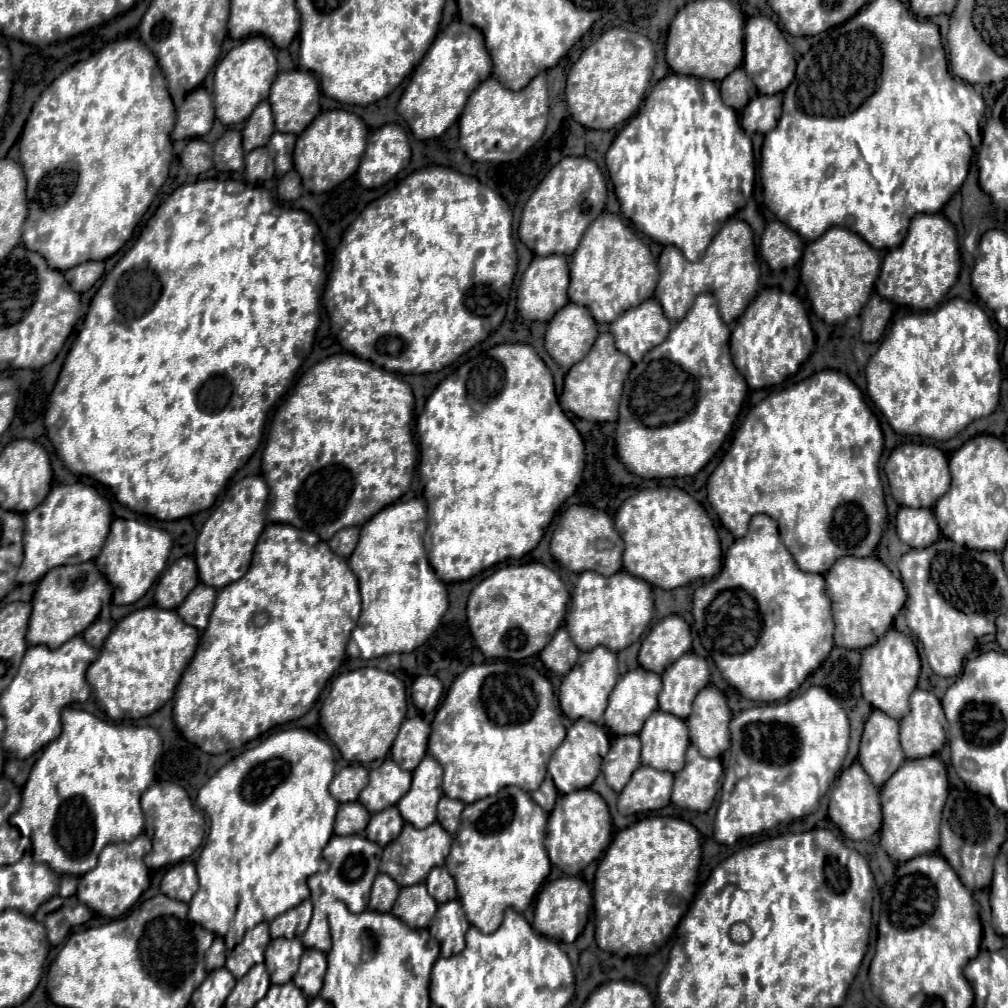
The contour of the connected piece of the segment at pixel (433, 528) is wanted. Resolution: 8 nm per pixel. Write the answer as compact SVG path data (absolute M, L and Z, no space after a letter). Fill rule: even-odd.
M502 343L464 363L428 397L416 423L427 505L424 547L444 583L466 581L506 559L522 559L542 539L558 507L574 495L586 459L582 437L560 409L550 369L532 345Z

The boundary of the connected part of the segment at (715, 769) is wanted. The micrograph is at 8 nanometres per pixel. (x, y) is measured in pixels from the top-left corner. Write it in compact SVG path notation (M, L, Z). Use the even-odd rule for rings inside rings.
M690 745L686 751L686 767L676 773L672 803L682 809L708 811L720 789L722 771L720 759L706 759Z

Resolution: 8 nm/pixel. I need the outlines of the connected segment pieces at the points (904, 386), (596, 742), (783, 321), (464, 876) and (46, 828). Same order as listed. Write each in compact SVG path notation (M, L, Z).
M960 297L950 299L934 311L906 315L892 323L880 349L866 365L868 395L896 433L948 441L966 429L974 419L988 417L996 409L1002 381L998 343L998 333L994 331L986 311Z
M578 719L576 723L572 723L567 729L566 739L552 753L552 757L548 761L548 773L552 775L558 791L567 794L590 787L592 781L596 779L596 775L600 773L603 757L609 752L609 749L610 739L602 727L584 719Z
M764 288L738 319L730 337L730 351L734 365L746 379L748 387L762 389L780 385L784 379L798 373L813 352L815 341L808 313L798 297L778 288Z
M500 791L498 795L484 797L476 803L470 803L462 811L460 831L454 839L452 851L446 859L446 867L456 881L458 899L468 915L468 921L484 933L496 931L500 927L504 909L512 907L516 911L524 911L536 896L550 873L550 859L542 845L546 835L548 813L536 805L526 791Z
M66 707L60 721L62 733L58 739L50 741L44 747L42 755L34 763L30 777L22 789L22 809L11 817L10 822L14 826L15 823L30 823L21 828L31 831L32 853L36 863L44 861L54 873L80 877L96 867L96 859L104 845L132 841L140 833L147 835L151 842L154 839L154 819L152 815L144 813L142 795L144 789L150 787L155 780L154 765L161 756L162 739L152 727L108 723L88 711L74 707Z

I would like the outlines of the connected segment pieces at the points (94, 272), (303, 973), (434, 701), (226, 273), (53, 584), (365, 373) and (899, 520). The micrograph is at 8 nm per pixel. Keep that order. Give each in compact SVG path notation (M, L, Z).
M88 261L88 263L82 263L82 265L76 265L72 267L70 271L66 271L66 281L70 283L70 287L78 293L84 293L88 291L104 273L104 263L100 261Z
M306 949L300 959L300 969L292 981L300 987L300 991L308 999L314 999L322 989L324 971L326 971L326 953L318 949Z
M422 675L414 681L410 693L412 693L412 701L416 709L420 709L422 713L430 713L430 711L436 711L436 707L440 705L444 687L438 677Z
M203 179L194 185L176 189L146 223L136 243L106 275L102 287L90 303L82 331L74 339L62 365L44 419L48 439L56 447L58 457L74 475L86 475L112 487L116 499L134 513L150 515L160 521L176 521L210 509L234 471L240 469L258 449L268 411L288 391L298 367L310 353L320 325L320 297L326 277L324 239L318 225L306 211L284 209L274 203L264 187L250 187L231 179Z
M88 561L80 565L62 565L54 567L38 583L38 589L32 599L32 617L26 641L28 645L46 645L56 649L68 639L80 635L88 625L92 625L102 607L102 593L106 591L108 581L98 571L98 567Z
M338 353L316 363L310 371L306 371L300 381L294 387L294 393L276 409L274 419L270 423L270 443L264 451L262 457L262 477L268 483L269 496L266 506L265 519L267 523L287 523L298 527L298 529L308 529L314 531L316 535L320 535L324 541L328 541L336 531L344 529L344 527L354 527L360 525L364 521L368 521L376 511L384 509L386 505L396 503L408 489L412 483L412 471L414 471L414 463L416 463L416 443L412 437L412 411L414 411L414 395L412 389L406 381L400 381L394 373L376 367L370 361L364 361L352 353Z
M900 507L896 515L896 531L898 537L914 549L930 547L940 537L940 527L932 509Z

